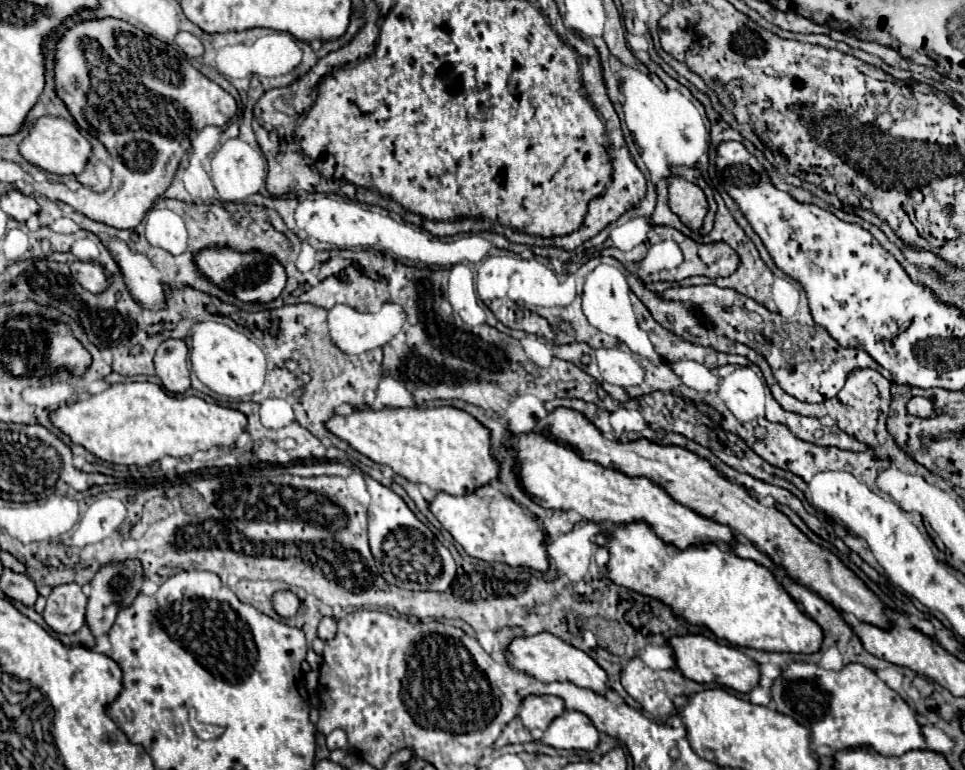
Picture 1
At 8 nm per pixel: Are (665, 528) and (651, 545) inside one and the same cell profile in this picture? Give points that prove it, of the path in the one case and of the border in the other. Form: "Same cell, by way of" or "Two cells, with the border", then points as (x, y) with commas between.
Two cells, with the border (618, 525), (629, 525), (630, 523), (637, 522), (647, 523), (662, 541), (675, 545), (678, 549), (687, 549), (692, 545), (701, 545)

